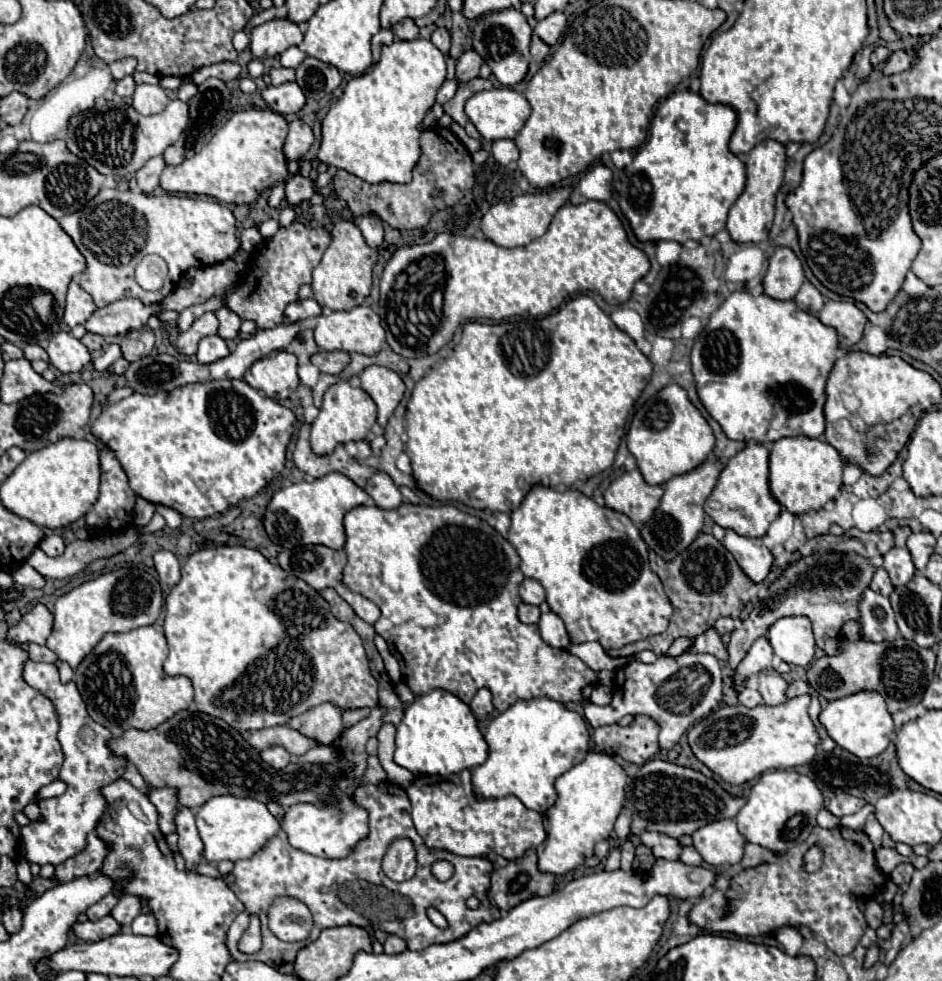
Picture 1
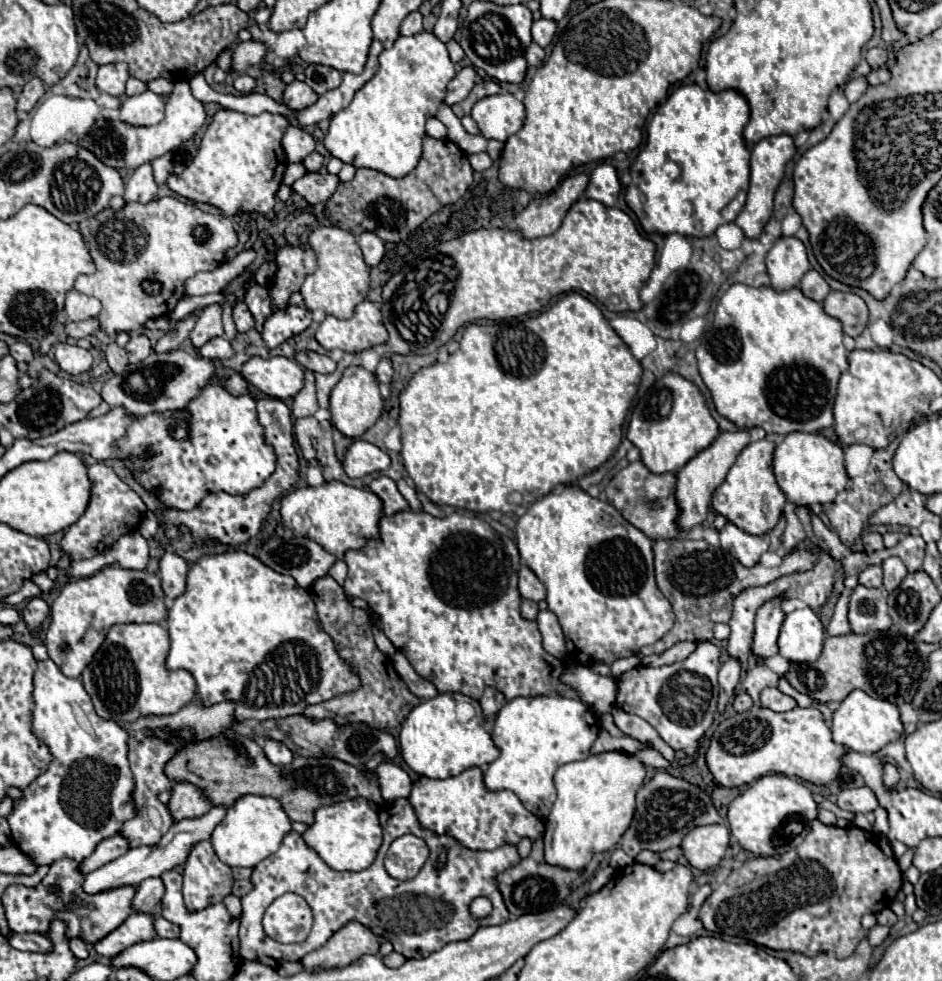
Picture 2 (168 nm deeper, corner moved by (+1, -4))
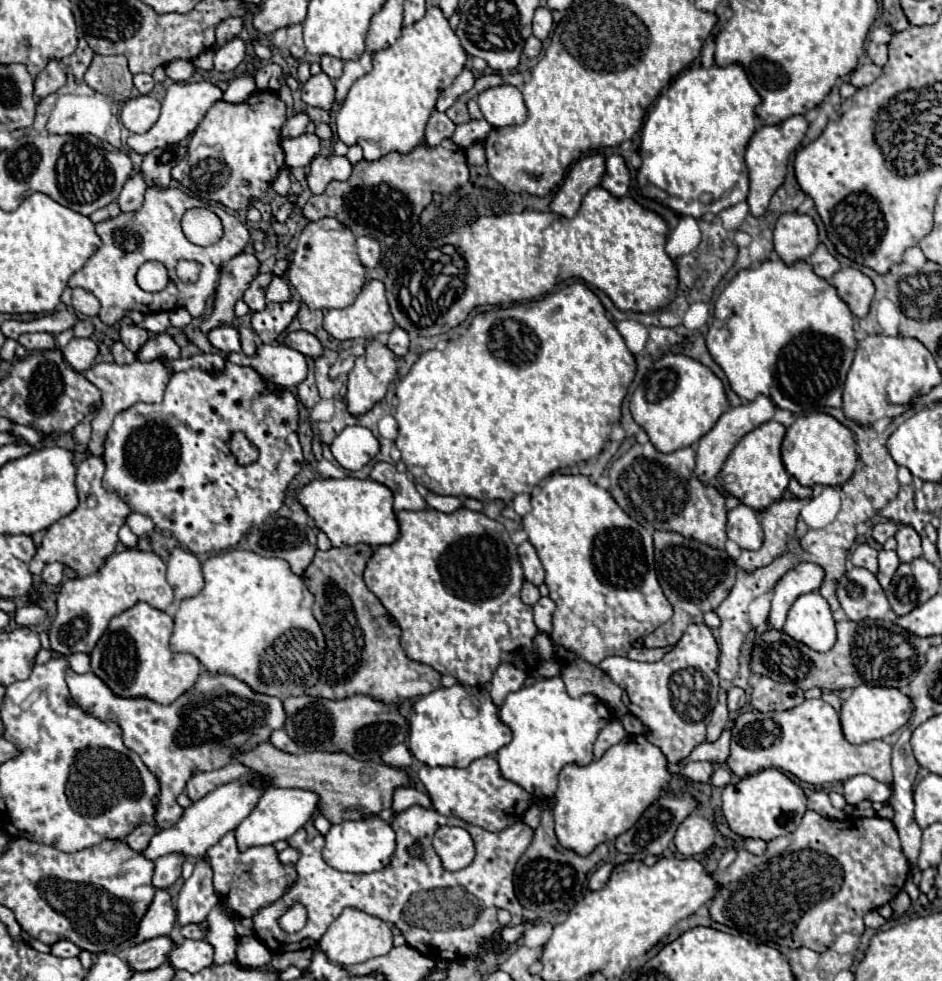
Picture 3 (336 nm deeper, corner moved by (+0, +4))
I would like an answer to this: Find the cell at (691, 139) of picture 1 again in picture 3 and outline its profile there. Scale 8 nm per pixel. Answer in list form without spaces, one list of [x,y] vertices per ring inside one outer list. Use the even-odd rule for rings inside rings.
[[[741,64],[689,68],[675,78],[667,92],[663,92],[653,112],[643,126],[641,158],[643,164],[637,174],[641,194],[655,198],[681,216],[703,218],[705,214],[719,214],[721,210],[743,202],[749,192],[749,176],[745,166],[745,148],[755,132],[755,106],[761,104],[761,96],[751,86]]]

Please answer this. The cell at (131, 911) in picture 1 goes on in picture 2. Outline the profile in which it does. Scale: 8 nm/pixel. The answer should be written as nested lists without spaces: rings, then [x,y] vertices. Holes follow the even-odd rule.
[[[148,878],[136,888],[136,894],[132,898],[132,910],[140,914],[152,914],[154,906],[160,904],[164,896],[164,886],[160,878]]]

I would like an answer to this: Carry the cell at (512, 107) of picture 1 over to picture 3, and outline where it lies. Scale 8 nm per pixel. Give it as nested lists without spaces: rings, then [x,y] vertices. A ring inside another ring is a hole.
[[[503,84],[495,88],[487,88],[479,94],[477,104],[485,116],[485,120],[493,126],[513,126],[523,124],[527,120],[527,108],[519,88]]]

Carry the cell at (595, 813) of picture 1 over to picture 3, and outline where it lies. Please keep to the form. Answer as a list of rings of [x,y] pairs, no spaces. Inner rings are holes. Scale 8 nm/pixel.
[[[629,734],[611,746],[601,760],[587,766],[565,766],[555,792],[555,832],[561,846],[589,854],[597,844],[627,832],[641,814],[669,788],[671,772],[665,754],[641,734]]]

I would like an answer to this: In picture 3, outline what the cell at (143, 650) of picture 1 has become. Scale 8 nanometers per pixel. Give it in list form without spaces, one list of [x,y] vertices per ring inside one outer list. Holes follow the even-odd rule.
[[[137,602],[109,622],[107,632],[91,652],[91,670],[119,696],[145,696],[159,704],[171,704],[179,694],[187,692],[201,674],[201,662],[193,654],[171,652],[171,634],[173,618],[169,614],[147,602]]]

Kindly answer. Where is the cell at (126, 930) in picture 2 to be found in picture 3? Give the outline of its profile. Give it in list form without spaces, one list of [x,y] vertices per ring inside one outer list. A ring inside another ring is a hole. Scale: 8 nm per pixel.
[[[159,888],[153,904],[149,906],[143,922],[139,924],[137,936],[125,944],[135,944],[135,942],[143,942],[163,934],[171,934],[171,930],[175,928],[175,922],[177,922],[177,910],[173,908],[173,898],[167,890]]]

